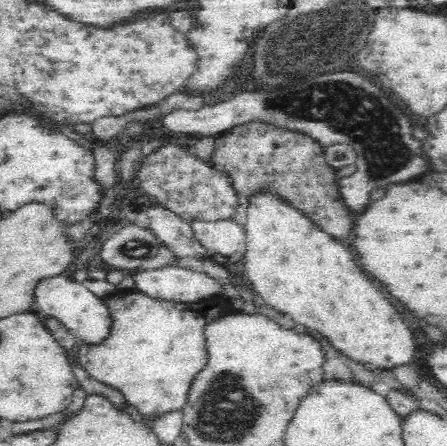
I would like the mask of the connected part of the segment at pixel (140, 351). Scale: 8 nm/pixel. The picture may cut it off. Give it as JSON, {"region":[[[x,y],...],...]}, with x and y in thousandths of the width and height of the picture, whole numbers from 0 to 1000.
{"region":[[[260,652],[233,666],[255,713],[246,756],[224,774],[179,771],[170,791],[174,818],[215,854],[246,863],[275,881],[284,906],[304,913],[320,944],[349,944],[376,926],[407,917],[416,904],[421,868],[430,845],[456,823],[461,809],[456,731],[506,706],[510,677],[501,668],[463,668],[434,682],[403,682],[389,675],[345,670],[322,655]]]}

